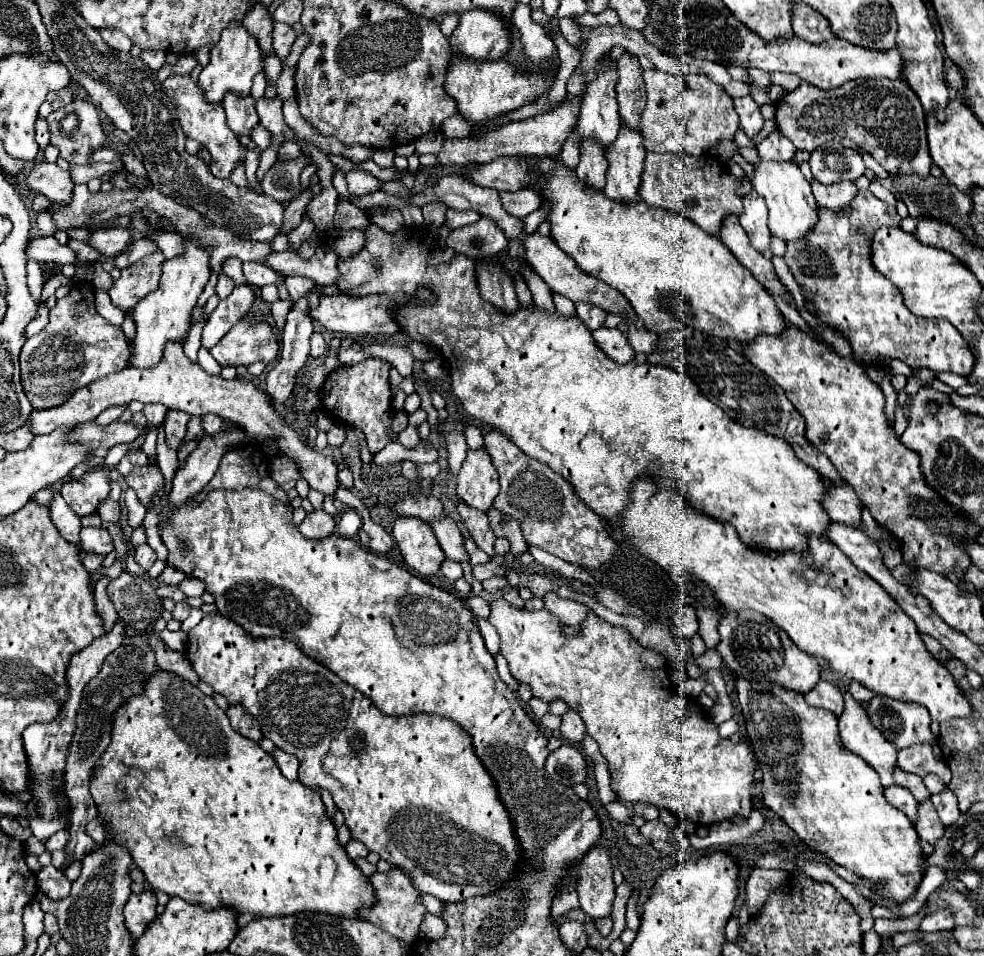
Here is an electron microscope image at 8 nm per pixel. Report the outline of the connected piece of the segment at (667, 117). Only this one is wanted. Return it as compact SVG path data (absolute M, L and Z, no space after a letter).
M658 69L644 71L648 103L642 113L644 147L656 153L686 153L702 155L716 147L720 141L734 141L740 129L738 113L734 111L732 97L706 75L670 75Z

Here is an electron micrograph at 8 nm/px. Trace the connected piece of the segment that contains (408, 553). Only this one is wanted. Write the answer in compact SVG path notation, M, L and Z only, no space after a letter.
M398 517L392 527L392 537L406 561L420 575L434 575L446 559L430 525L410 517Z

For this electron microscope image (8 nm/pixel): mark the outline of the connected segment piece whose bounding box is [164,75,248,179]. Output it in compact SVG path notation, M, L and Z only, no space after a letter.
M170 75L166 81L164 81L164 89L170 91L170 97L174 101L174 107L176 107L176 117L178 117L178 123L184 131L184 135L188 139L194 139L198 141L202 147L206 147L212 155L212 161L210 161L210 171L218 177L218 179L226 179L230 177L230 173L234 171L234 167L238 167L240 163L244 163L246 159L246 147L238 141L238 137L228 129L226 125L226 115L224 115L224 109L218 105L210 105L206 103L202 91L198 89L198 85L190 79L190 75Z

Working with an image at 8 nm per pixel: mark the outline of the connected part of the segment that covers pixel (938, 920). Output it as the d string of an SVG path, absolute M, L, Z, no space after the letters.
M938 909L936 913L930 913L930 917L924 917L924 921L920 923L922 933L936 933L952 927L954 927L954 921L952 921L950 909Z

